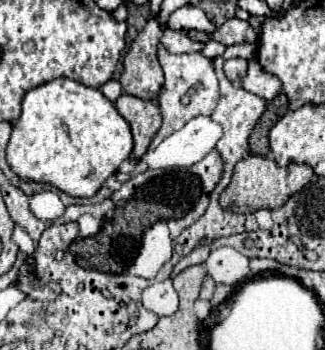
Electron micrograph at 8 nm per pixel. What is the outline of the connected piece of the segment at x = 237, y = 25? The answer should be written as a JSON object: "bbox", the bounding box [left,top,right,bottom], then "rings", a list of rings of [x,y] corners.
{"bbox":[212,19,258,45],"rings":[[[228,19],[224,25],[220,25],[214,33],[212,39],[224,45],[236,45],[236,43],[256,43],[258,35],[256,31],[248,25],[248,21],[240,19]]]}

